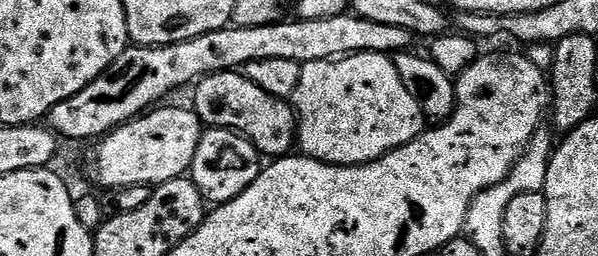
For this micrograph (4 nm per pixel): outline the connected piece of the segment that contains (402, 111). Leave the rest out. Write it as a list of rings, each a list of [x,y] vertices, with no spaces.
[[[336,60],[321,61],[315,63],[307,63],[301,66],[301,74],[299,75],[299,87],[295,87],[291,98],[291,106],[293,108],[297,121],[297,139],[296,144],[301,145],[300,152],[306,157],[322,161],[328,165],[369,165],[375,159],[379,159],[383,155],[387,155],[392,149],[403,147],[407,143],[411,143],[420,133],[424,133],[427,128],[427,122],[424,115],[419,111],[419,103],[415,103],[415,98],[407,92],[407,87],[399,84],[396,76],[389,77],[337,77]]]

